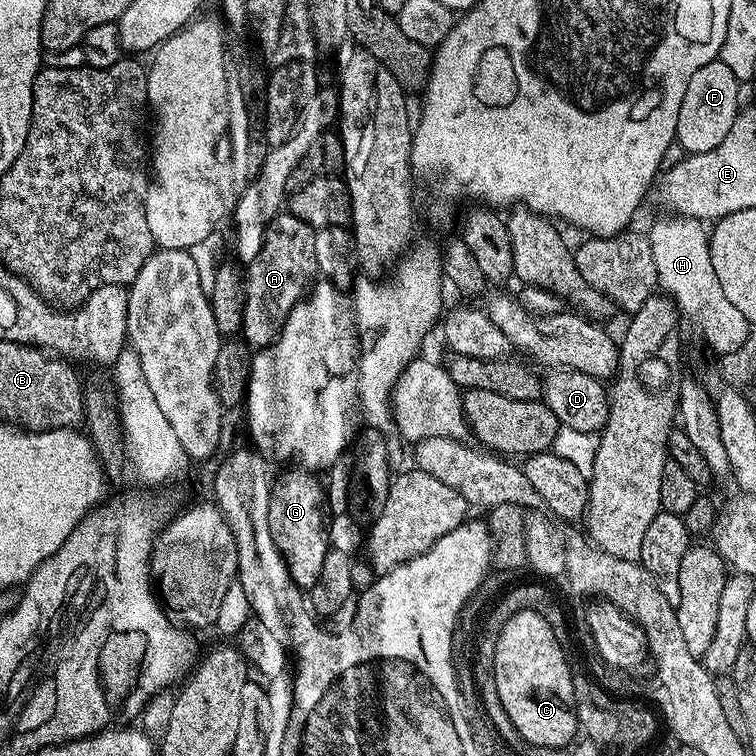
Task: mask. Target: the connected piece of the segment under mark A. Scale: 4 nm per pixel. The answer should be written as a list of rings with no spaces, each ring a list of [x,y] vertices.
[[[289,214],[275,216],[266,226],[258,258],[251,260],[246,268],[243,343],[253,350],[267,348],[274,343],[290,310],[294,310],[294,306],[305,299],[317,276],[314,229],[306,221],[300,221]]]

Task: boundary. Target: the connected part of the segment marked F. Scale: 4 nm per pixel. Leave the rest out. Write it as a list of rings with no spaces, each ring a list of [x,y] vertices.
[[[714,59],[702,70],[690,78],[690,86],[686,86],[686,94],[682,98],[682,110],[678,110],[678,126],[675,143],[684,150],[707,150],[718,146],[726,134],[730,134],[730,126],[734,126],[736,117],[742,111],[740,104],[741,81],[734,78],[730,66],[721,60]]]

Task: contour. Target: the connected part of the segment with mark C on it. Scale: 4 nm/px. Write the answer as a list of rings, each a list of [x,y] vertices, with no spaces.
[[[534,610],[513,611],[510,622],[502,626],[500,656],[498,658],[498,679],[500,695],[514,730],[522,734],[525,745],[533,744],[539,748],[565,748],[572,742],[576,733],[576,703],[574,702],[573,665],[568,665],[566,649],[560,644],[560,637],[550,630],[550,622]]]

